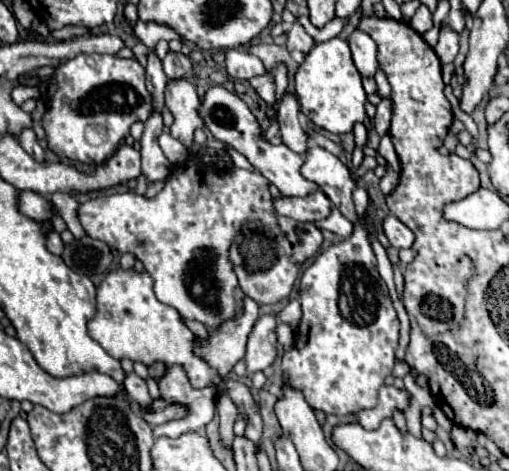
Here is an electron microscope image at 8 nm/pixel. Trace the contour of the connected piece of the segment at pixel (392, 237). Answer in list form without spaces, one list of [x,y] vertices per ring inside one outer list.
[[[387,215],[383,219],[383,233],[391,241],[391,245],[397,249],[411,247],[415,241],[415,233],[405,223],[401,223],[395,215]]]

